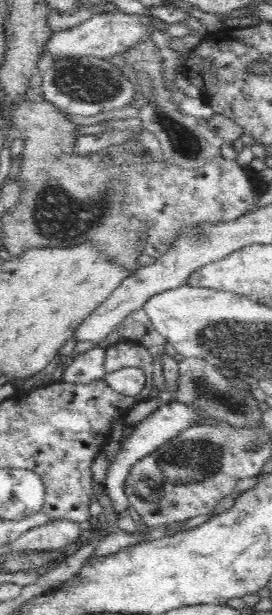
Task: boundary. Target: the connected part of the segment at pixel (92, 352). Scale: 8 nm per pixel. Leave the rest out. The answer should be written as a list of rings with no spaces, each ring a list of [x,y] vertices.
[[[97,346],[79,354],[64,371],[64,381],[69,384],[91,384],[106,374],[106,347]]]

